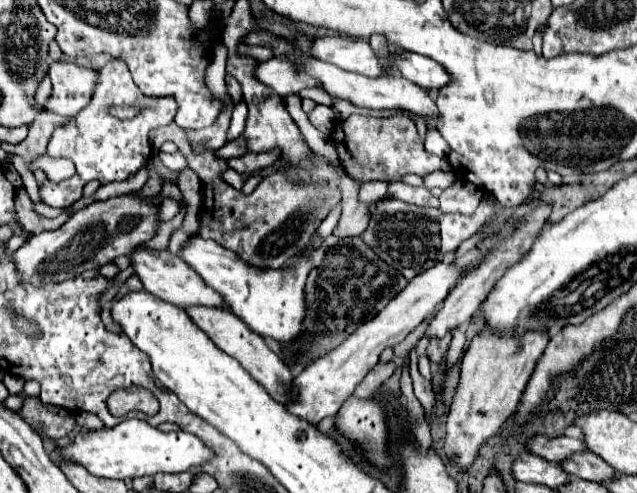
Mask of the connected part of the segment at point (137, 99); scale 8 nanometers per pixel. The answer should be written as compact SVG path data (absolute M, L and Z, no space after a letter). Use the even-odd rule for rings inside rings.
M113 60L107 66L99 70L99 84L95 88L93 100L87 108L83 108L75 120L69 124L57 128L49 140L47 154L49 156L67 156L75 162L75 176L69 180L63 180L59 184L47 182L45 186L39 188L41 198L45 204L55 206L55 208L67 208L75 200L81 198L81 190L89 180L101 180L105 184L115 182L115 180L125 180L131 174L135 174L141 166L145 166L151 146L149 146L149 132L157 126L171 124L177 112L177 104L171 96L145 96L141 90L135 86L131 72L125 62ZM113 106L135 106L141 108L135 118L129 120L119 120L115 118L109 110Z

